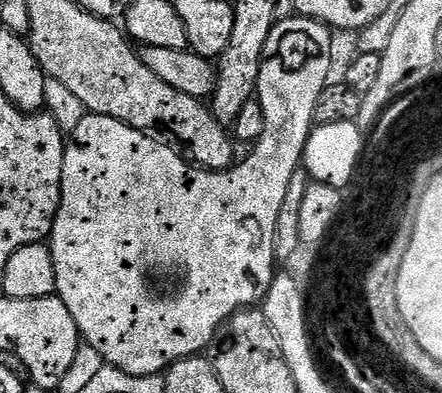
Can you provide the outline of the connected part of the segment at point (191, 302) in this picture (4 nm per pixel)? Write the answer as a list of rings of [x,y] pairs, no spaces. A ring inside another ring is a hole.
[[[293,16],[274,23],[268,36],[268,44],[264,44],[262,67],[258,77],[256,97],[266,107],[266,131],[258,139],[254,150],[246,159],[239,161],[225,172],[191,168],[186,159],[181,158],[165,141],[151,136],[147,131],[137,130],[120,120],[112,120],[112,116],[100,116],[87,113],[74,130],[69,131],[66,151],[64,152],[64,172],[62,173],[62,203],[56,212],[56,220],[52,224],[52,232],[48,245],[52,252],[52,264],[56,264],[56,296],[64,300],[68,312],[72,312],[72,320],[76,320],[76,328],[81,341],[86,342],[102,357],[101,361],[108,366],[115,366],[132,376],[148,376],[162,374],[174,362],[191,358],[193,354],[202,354],[205,346],[215,341],[222,324],[237,310],[257,307],[265,303],[266,293],[274,280],[274,254],[278,241],[278,221],[280,207],[284,204],[284,196],[288,196],[288,188],[292,184],[292,176],[303,165],[302,153],[306,151],[308,136],[316,125],[318,101],[324,88],[331,81],[330,69],[334,66],[334,38],[331,27],[317,22],[315,18]]]

